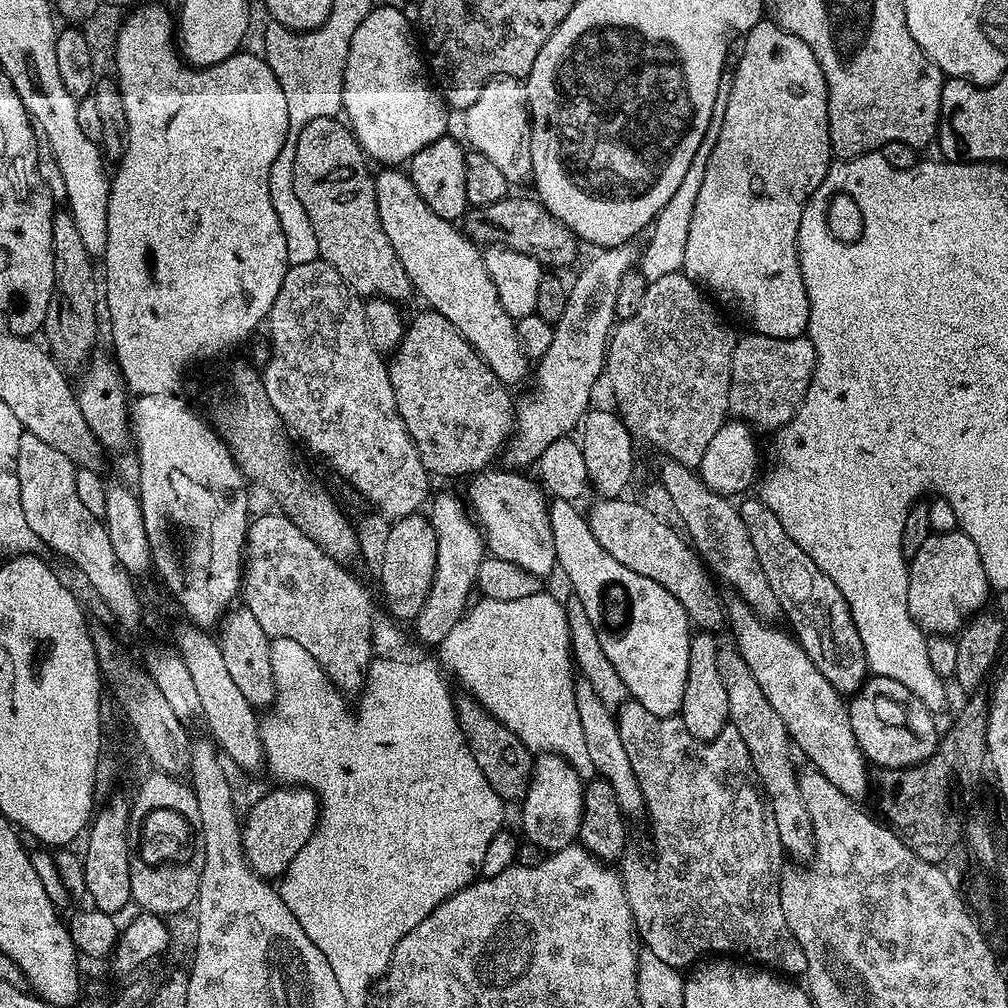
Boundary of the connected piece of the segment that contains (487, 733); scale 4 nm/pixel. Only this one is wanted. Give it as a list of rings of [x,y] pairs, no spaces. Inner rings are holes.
[[[464,696],[455,701],[456,717],[460,723],[462,734],[470,746],[470,754],[474,754],[474,762],[478,762],[478,770],[482,770],[482,778],[490,782],[490,790],[498,794],[505,802],[523,801],[532,781],[532,765],[534,752],[520,741],[516,732],[511,732],[496,716],[491,716],[482,705],[470,697]]]

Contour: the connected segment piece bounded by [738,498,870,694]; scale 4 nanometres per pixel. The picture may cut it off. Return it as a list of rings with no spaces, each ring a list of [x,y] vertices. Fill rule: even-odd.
[[[753,498],[753,500],[739,501],[738,507],[742,514],[742,522],[746,522],[746,531],[750,534],[750,543],[754,545],[754,554],[758,554],[758,562],[762,562],[762,571],[770,582],[770,590],[774,590],[774,598],[778,598],[783,619],[788,619],[787,627],[794,633],[796,640],[806,650],[810,662],[822,670],[822,678],[830,682],[837,692],[841,694],[855,694],[860,691],[860,687],[868,679],[868,663],[864,660],[864,647],[862,638],[858,638],[858,626],[854,626],[854,618],[850,614],[850,606],[846,598],[842,598],[842,590],[818,570],[818,565],[814,563],[814,558],[782,530],[782,522],[778,522],[774,510],[770,510],[764,505],[763,500]]]

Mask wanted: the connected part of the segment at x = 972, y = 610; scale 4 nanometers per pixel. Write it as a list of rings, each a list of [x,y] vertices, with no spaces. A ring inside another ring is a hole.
[[[963,530],[938,532],[926,538],[921,548],[910,557],[910,567],[906,572],[908,609],[914,622],[925,634],[956,634],[978,612],[985,611],[990,593],[988,575],[982,566],[978,546]]]

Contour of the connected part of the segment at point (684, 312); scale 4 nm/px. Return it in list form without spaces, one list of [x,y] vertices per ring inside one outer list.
[[[683,271],[674,274],[666,274],[666,278],[658,278],[651,281],[645,290],[645,297],[642,299],[642,306],[630,318],[619,321],[613,327],[612,334],[608,342],[608,351],[606,353],[606,381],[612,387],[612,396],[616,399],[614,405],[625,426],[630,430],[630,434],[637,441],[645,440],[652,448],[657,448],[663,455],[670,460],[677,460],[693,470],[699,469],[702,462],[702,454],[706,454],[706,446],[710,446],[714,434],[729,419],[728,395],[730,394],[730,378],[732,377],[732,355],[736,340],[732,332],[726,325],[720,321],[720,316],[716,313],[716,308],[699,292],[697,281],[691,280],[689,276],[684,275]]]

